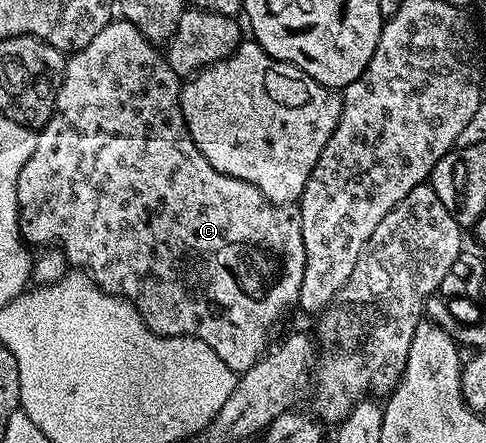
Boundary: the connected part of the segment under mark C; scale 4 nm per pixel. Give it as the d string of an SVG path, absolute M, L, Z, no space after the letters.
M123 17L113 18L90 41L90 45L86 45L80 51L71 52L67 56L64 64L64 76L56 94L54 113L50 117L50 121L46 121L46 125L39 128L36 136L36 144L34 145L34 153L30 153L30 161L26 161L26 165L22 165L22 173L18 173L16 203L20 207L20 238L28 245L33 245L32 243L38 243L37 245L55 244L55 246L64 251L65 257L73 268L79 269L83 274L90 276L102 290L108 291L112 295L118 295L121 299L127 299L129 303L132 303L138 309L138 313L143 317L144 323L152 330L153 334L159 336L192 335L196 339L206 341L206 345L210 345L210 349L214 349L214 353L218 353L218 357L222 357L222 361L226 361L226 365L231 371L243 373L259 362L261 356L265 354L266 348L269 346L269 344L267 345L268 334L271 333L272 326L283 317L284 310L287 307L295 308L297 306L300 298L300 290L302 289L302 277L306 269L306 245L302 245L302 217L300 216L299 206L290 203L271 203L254 185L250 185L238 177L230 177L226 173L218 173L218 169L214 169L214 165L210 165L210 161L206 161L206 157L202 157L202 153L198 149L198 145L194 145L194 141L186 129L186 121L182 117L182 109L180 108L181 86L181 76L176 75L174 69L170 69L170 65L168 64L167 58L162 54L161 48L157 44L150 42L134 24L126 21Z

